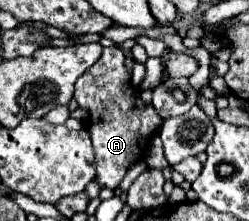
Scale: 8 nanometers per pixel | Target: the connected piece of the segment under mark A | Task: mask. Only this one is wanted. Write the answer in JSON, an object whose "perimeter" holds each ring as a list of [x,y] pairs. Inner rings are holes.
{"perimeter":[[[116,46],[104,48],[98,62],[76,80],[74,98],[78,100],[80,108],[88,110],[86,128],[92,136],[92,146],[96,152],[96,182],[102,188],[118,188],[130,164],[142,156],[142,152],[138,152],[138,144],[148,142],[156,132],[156,124],[164,122],[152,106],[144,106],[138,94],[140,92],[130,84],[130,74],[124,68],[124,54]],[[142,128],[148,128],[148,136],[142,132]]]}

